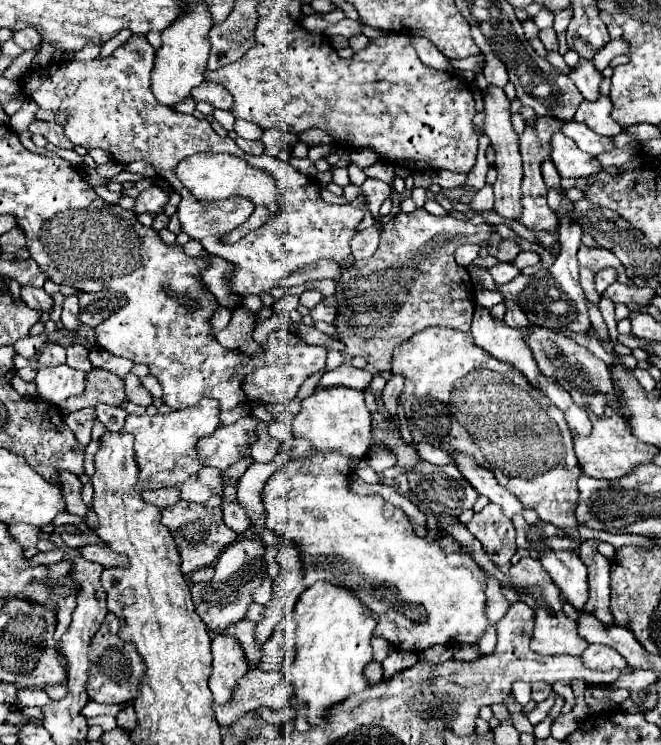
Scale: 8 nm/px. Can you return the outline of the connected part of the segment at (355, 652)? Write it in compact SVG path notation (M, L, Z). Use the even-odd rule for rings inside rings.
M314 583L300 595L294 607L294 619L296 655L292 663L282 663L282 675L294 685L298 703L306 705L306 721L312 727L324 725L328 711L334 705L368 687L364 671L372 661L370 639L376 619L360 601L356 601L356 597L352 597L352 593L328 583Z

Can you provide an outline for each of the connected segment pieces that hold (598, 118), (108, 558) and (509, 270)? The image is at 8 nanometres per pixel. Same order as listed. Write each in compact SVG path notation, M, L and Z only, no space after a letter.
M600 95L596 101L582 101L576 111L574 121L588 125L594 133L614 137L622 131L622 127L616 121L612 121L610 111L612 111L610 97Z
M84 545L84 547L80 547L80 553L82 553L84 559L100 563L102 567L124 565L124 557L120 557L116 551L112 551L106 545Z
M498 263L494 267L490 267L490 275L494 279L496 285L504 285L508 281L512 281L520 271L512 265L512 263Z

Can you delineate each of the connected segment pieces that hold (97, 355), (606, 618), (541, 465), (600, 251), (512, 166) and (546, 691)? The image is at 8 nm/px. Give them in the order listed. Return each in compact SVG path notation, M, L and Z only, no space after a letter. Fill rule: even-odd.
M90 349L90 363L94 367L100 367L104 371L110 371L114 375L120 375L120 377L126 377L128 371L134 367L134 364L131 361L126 361L126 359L120 359L116 355L110 355L108 351L104 349Z
M586 541L580 545L580 559L588 567L588 601L584 609L592 613L604 627L614 625L610 613L610 561L598 553L598 541Z
M424 329L424 333L416 333L416 337L410 337L392 353L390 373L404 377L400 401L414 441L430 443L442 451L460 449L476 457L480 465L492 469L502 487L514 493L524 507L534 509L542 521L562 527L570 537L578 535L574 529L578 527L574 509L578 497L576 479L582 469L574 455L572 433L564 413L540 389L532 387L520 371L480 349L474 343L472 333L454 329Z
M582 245L578 249L578 261L584 267L592 269L594 273L598 273L602 267L608 267L608 265L610 267L616 267L618 269L618 281L620 283L626 283L626 285L632 285L632 283L628 283L626 273L624 273L624 267L620 265L620 261L612 255L612 251L604 249L604 247L586 247L586 245Z
M488 85L488 89L484 91L484 103L486 103L486 117L484 117L484 133L490 137L490 143L496 151L496 161L494 167L498 171L498 179L494 183L494 211L508 219L508 221L516 221L520 219L520 187L522 187L522 161L520 161L520 149L518 149L518 135L512 129L510 123L510 101L504 93L504 89Z
M538 681L538 683L532 683L532 701L544 701L548 695L550 695L550 691L552 691L552 685L548 685L548 683L542 683L542 681Z

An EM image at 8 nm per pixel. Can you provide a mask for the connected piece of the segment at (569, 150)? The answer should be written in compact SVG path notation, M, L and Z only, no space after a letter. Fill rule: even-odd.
M556 133L552 137L552 161L560 177L588 177L602 169L596 157L576 149L574 141L564 137L564 133Z

